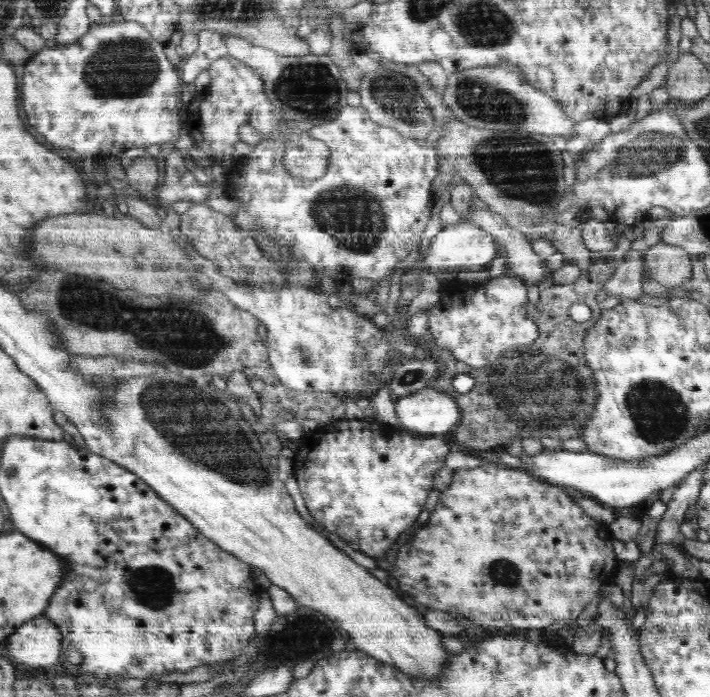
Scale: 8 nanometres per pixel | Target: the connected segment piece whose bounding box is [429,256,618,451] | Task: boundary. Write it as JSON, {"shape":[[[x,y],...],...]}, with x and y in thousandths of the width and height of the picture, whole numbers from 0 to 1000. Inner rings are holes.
{"shape":[[[841,369],[828,387],[818,387],[817,397],[808,406],[779,407],[775,416],[762,418],[756,439],[741,433],[742,451],[759,469],[758,488],[746,498],[732,498],[704,508],[685,529],[665,529],[658,522],[645,519],[634,504],[617,496],[606,501],[604,508],[625,527],[623,537],[608,545],[607,554],[632,565],[648,587],[648,603],[639,614],[645,643],[689,647],[701,638],[714,640],[727,628],[734,631],[749,627],[761,633],[763,626],[775,626],[789,634],[801,628],[818,628],[823,607],[830,603],[839,577],[839,549],[824,519],[824,484],[849,451],[839,425],[851,406],[865,396],[869,380],[863,370]],[[808,436],[831,440],[834,456],[820,465],[808,462],[801,451],[803,440]],[[645,537],[656,537],[670,545],[670,554],[662,565],[639,562],[637,549]]]}

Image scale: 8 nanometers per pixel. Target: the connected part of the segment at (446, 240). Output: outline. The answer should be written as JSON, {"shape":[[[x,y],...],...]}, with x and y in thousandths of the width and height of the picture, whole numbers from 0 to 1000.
{"shape":[[[648,316],[642,321],[635,321],[625,326],[608,344],[599,364],[599,372],[594,374],[597,387],[593,393],[623,393],[625,390],[637,390],[641,387],[676,387],[683,386],[690,380],[693,372],[699,370],[699,350],[693,339],[672,333],[668,320],[656,316]]]}

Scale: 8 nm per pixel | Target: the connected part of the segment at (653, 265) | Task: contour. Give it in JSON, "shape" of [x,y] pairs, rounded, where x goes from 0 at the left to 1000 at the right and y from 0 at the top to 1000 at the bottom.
{"shape":[[[930,344],[908,362],[907,382],[917,397],[932,410],[966,410],[976,393],[973,372],[975,369],[959,353]]]}

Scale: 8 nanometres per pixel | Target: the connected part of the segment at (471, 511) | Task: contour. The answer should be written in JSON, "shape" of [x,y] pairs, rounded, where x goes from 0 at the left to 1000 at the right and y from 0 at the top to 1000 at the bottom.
{"shape":[[[682,663],[670,671],[639,674],[637,692],[618,712],[603,749],[569,783],[562,786],[555,815],[551,818],[558,832],[563,835],[566,849],[572,849],[580,861],[597,867],[603,874],[648,882],[670,898],[697,898],[721,907],[734,901],[770,904],[808,894],[820,881],[820,875],[842,855],[846,841],[865,824],[870,801],[863,788],[863,773],[858,753],[828,740],[808,716],[794,706],[792,699],[763,692],[734,671],[721,673],[708,666]]]}

